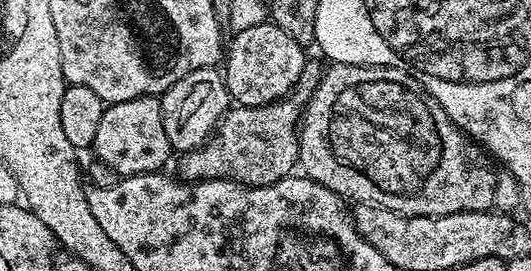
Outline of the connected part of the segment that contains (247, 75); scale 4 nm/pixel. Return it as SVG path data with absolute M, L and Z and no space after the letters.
M271 21L243 29L232 36L233 44L228 44L223 59L223 78L230 100L243 107L262 107L276 103L292 92L303 73L307 58L306 48L301 47L283 29Z

